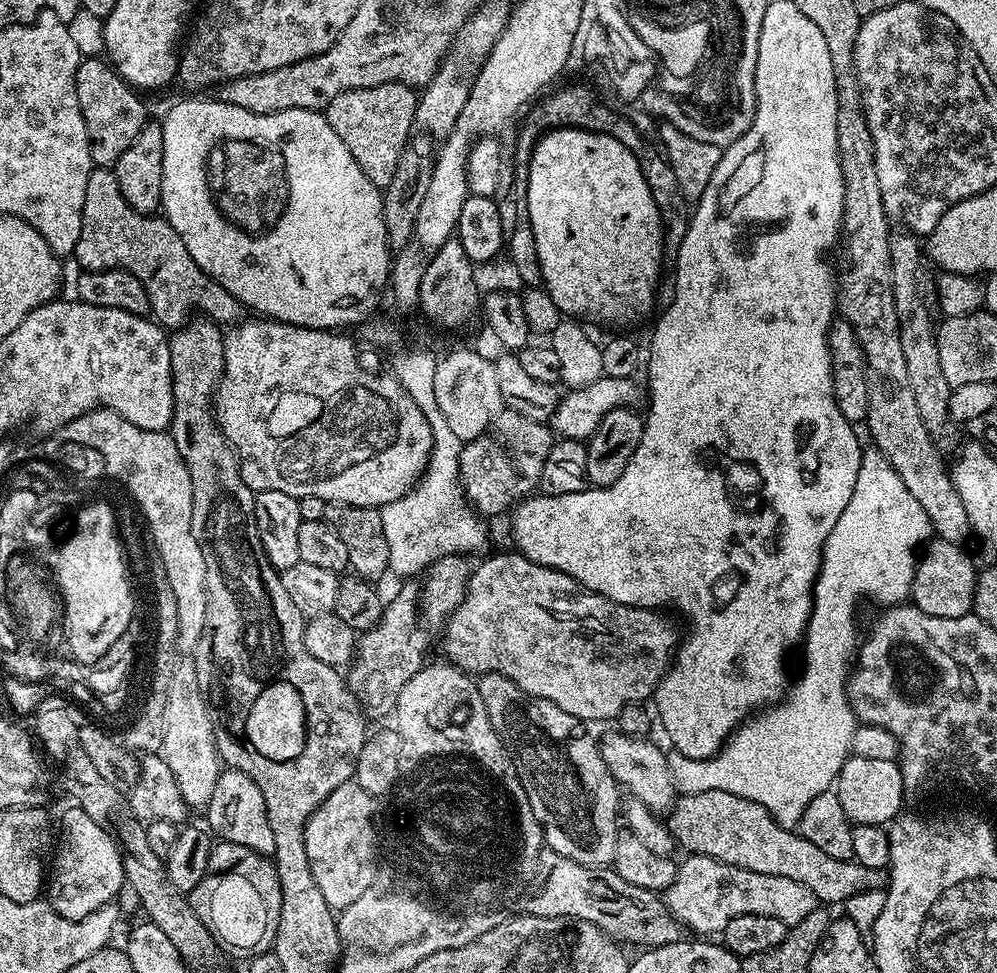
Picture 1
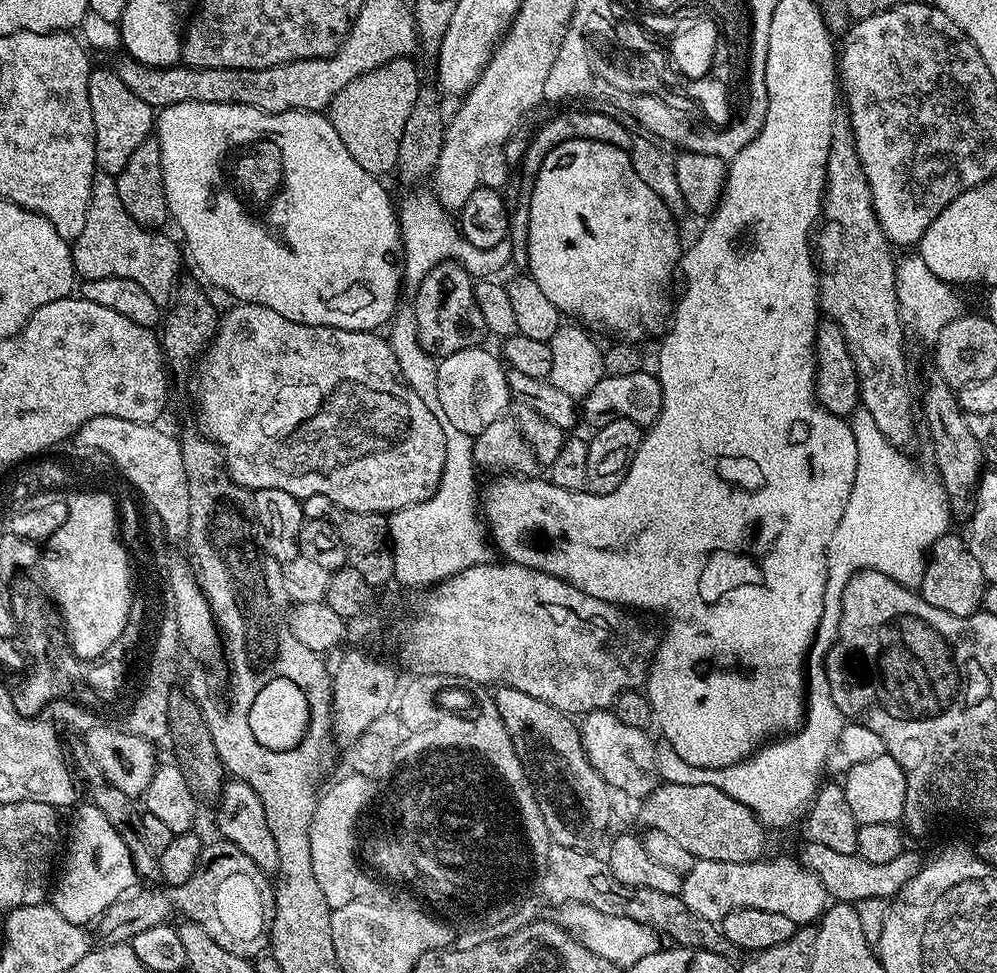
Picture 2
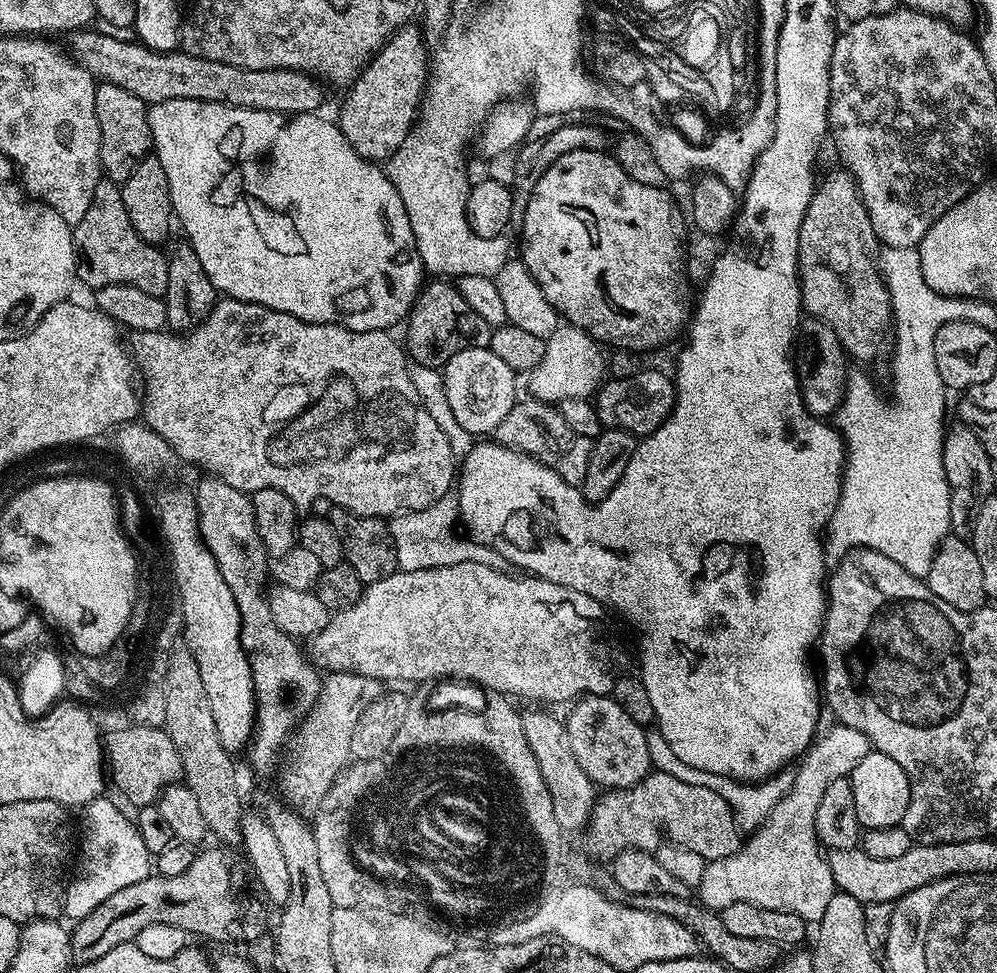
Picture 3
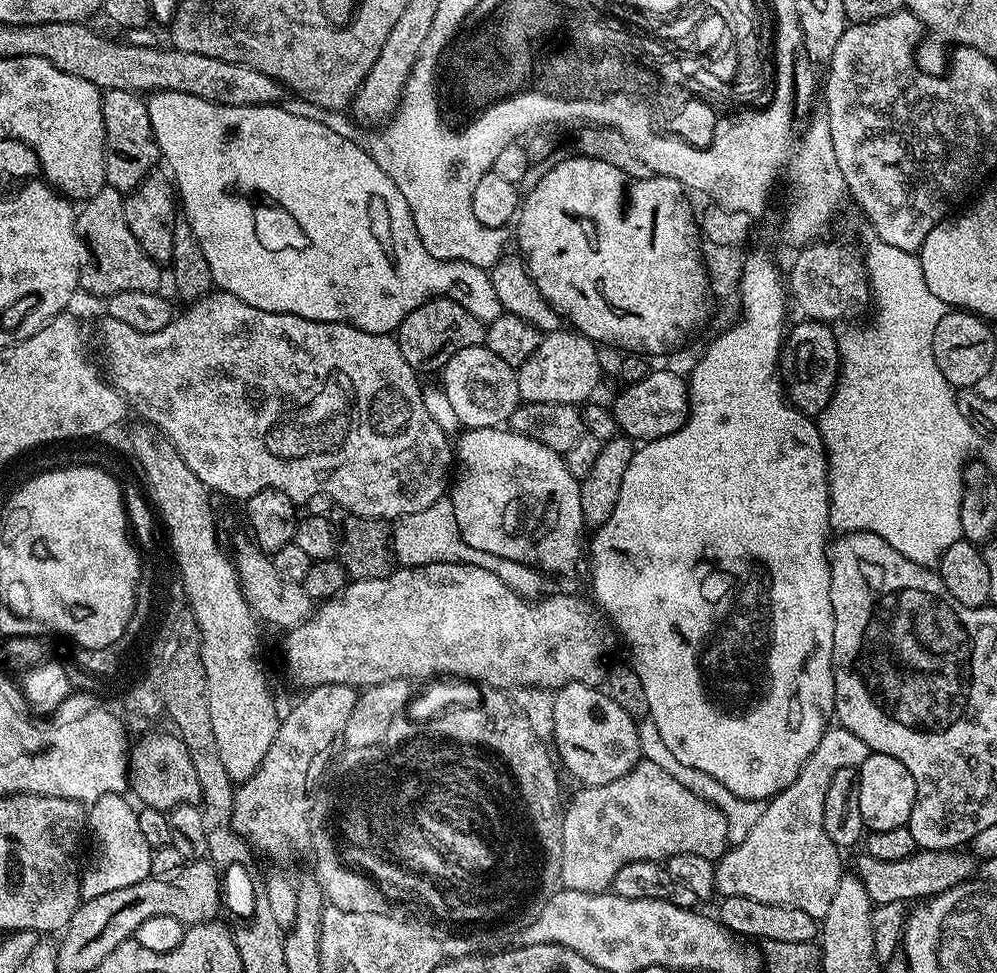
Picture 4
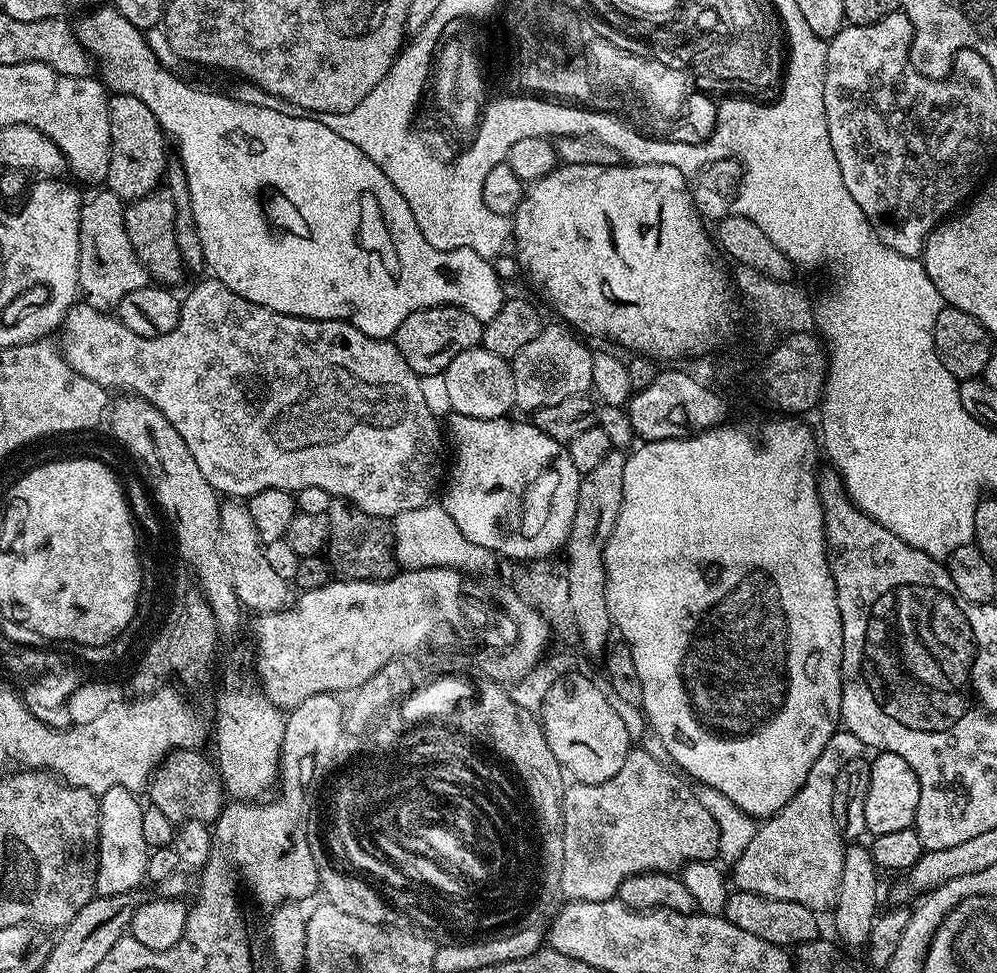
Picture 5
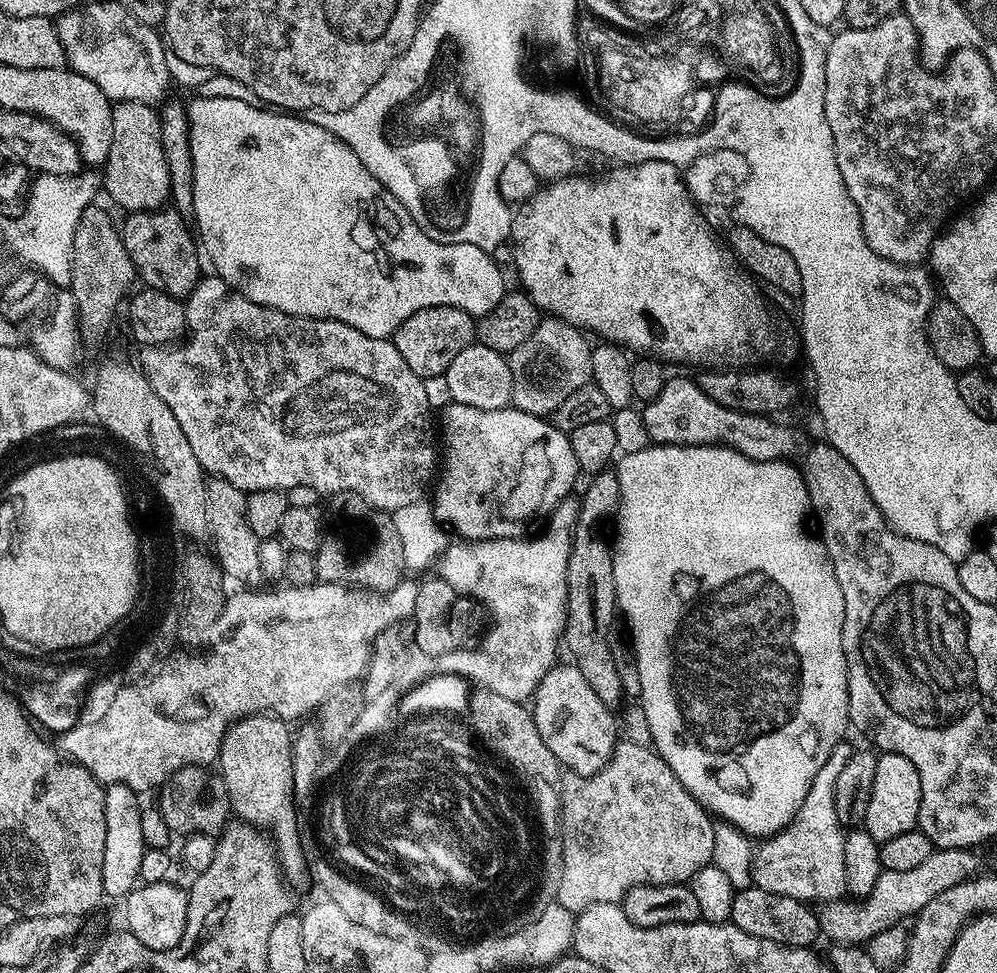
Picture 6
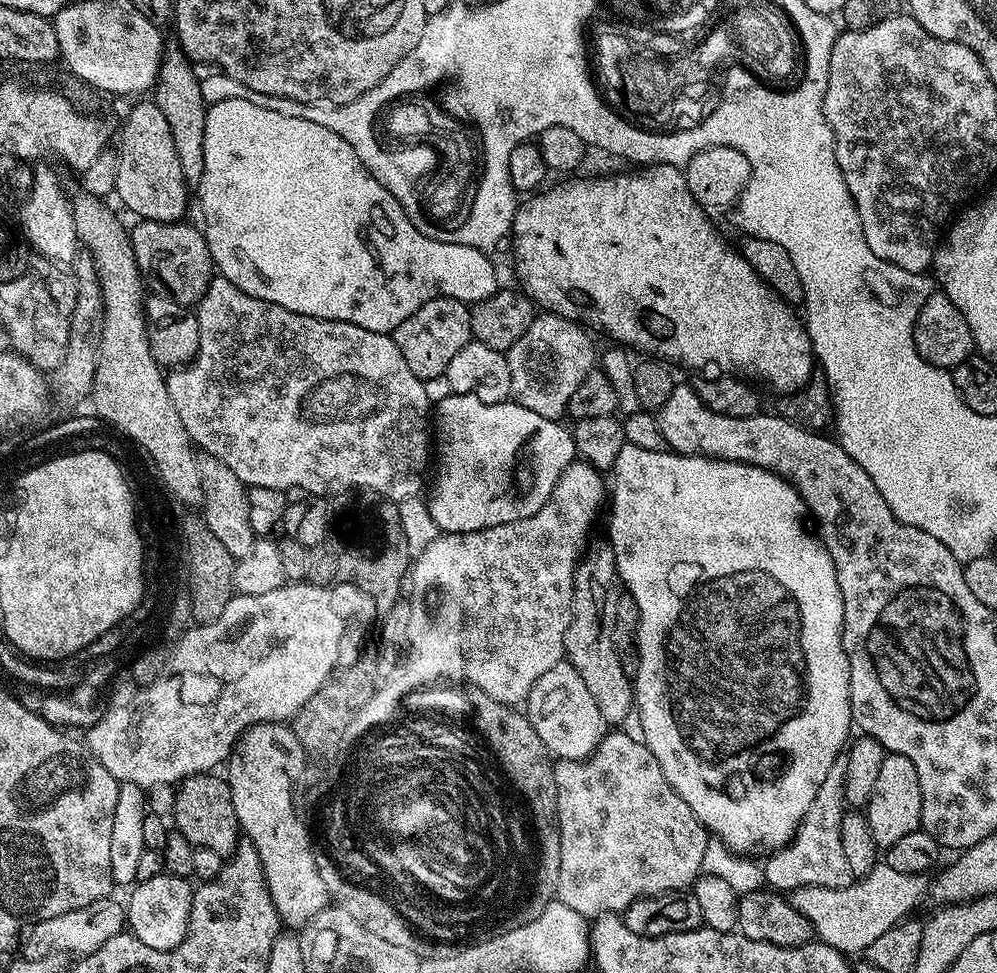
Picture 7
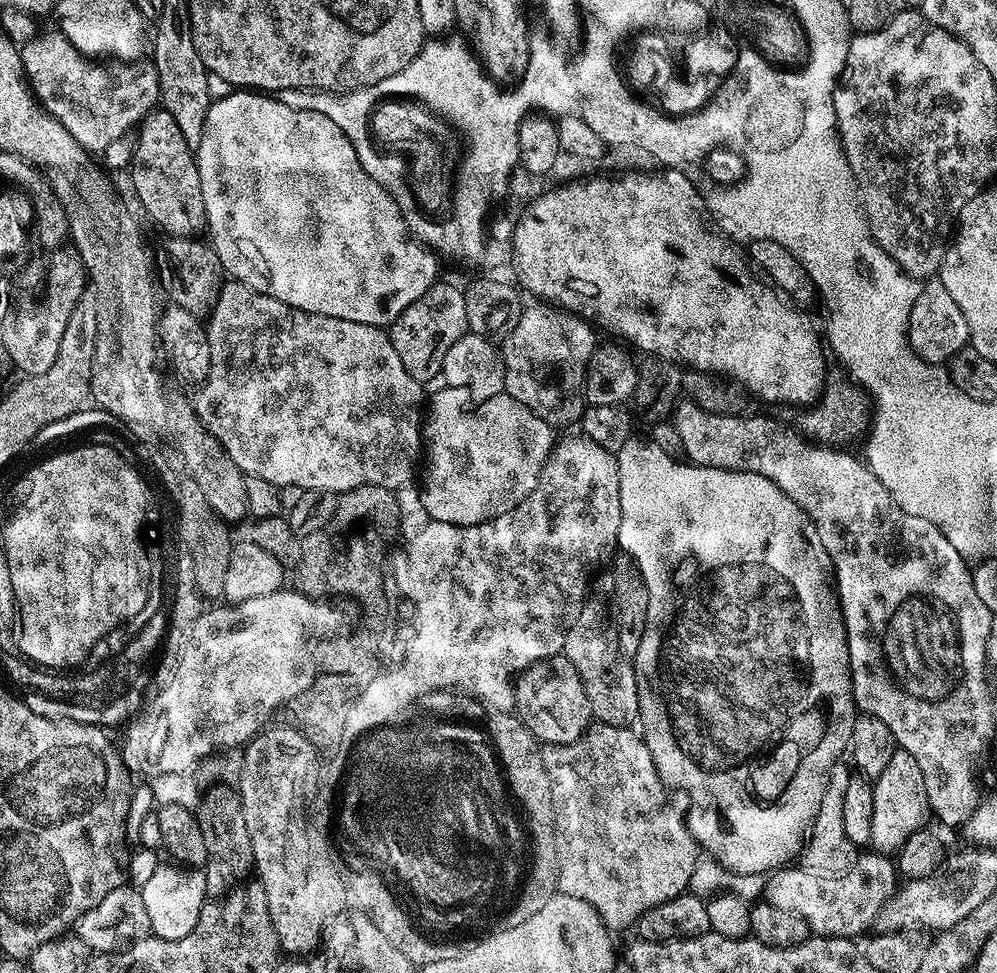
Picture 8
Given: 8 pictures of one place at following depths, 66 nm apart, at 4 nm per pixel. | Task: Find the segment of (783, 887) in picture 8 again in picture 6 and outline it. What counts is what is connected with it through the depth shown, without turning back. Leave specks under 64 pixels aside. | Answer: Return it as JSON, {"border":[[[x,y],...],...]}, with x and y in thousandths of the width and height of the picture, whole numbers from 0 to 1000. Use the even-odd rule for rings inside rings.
{"border":[[[945,872],[936,874],[933,882],[924,886],[918,894],[884,895],[881,906],[877,906],[877,915],[873,915],[871,921],[860,925],[831,925],[821,934],[823,959],[831,962],[835,970],[870,971],[877,960],[918,943],[929,927],[933,927],[933,923],[941,923],[945,915],[953,915],[953,911],[976,903],[984,895],[981,877],[979,872]]]}

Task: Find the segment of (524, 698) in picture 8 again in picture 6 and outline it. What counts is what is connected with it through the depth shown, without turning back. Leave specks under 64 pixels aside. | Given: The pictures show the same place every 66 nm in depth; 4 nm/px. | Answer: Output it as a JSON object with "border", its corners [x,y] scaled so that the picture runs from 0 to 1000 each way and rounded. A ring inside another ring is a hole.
{"border":[[[559,681],[544,696],[542,703],[532,716],[532,731],[544,763],[552,770],[552,775],[571,794],[579,798],[595,798],[608,787],[619,767],[618,740],[615,729],[609,728],[592,709],[592,701],[584,697],[577,681]]]}

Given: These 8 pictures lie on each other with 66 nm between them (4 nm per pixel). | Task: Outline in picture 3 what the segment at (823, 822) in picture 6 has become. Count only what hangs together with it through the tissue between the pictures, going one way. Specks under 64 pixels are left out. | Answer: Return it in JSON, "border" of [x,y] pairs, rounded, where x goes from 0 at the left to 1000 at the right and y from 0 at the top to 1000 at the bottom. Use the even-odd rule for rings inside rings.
{"border":[[[842,742],[836,745],[836,748],[827,747],[819,755],[814,768],[806,774],[800,785],[802,790],[797,790],[792,812],[782,821],[780,828],[774,830],[768,845],[753,856],[743,866],[741,874],[732,878],[732,882],[710,885],[708,898],[704,898],[700,914],[701,928],[707,933],[721,935],[736,931],[736,927],[756,927],[756,931],[768,931],[768,935],[788,935],[788,939],[800,939],[800,943],[807,948],[821,948],[824,939],[828,939],[828,930],[841,914],[837,900],[832,898],[830,881],[818,860],[816,841],[820,838],[820,827],[824,824],[828,808],[846,798],[854,799],[857,787],[861,787],[861,783],[865,783],[869,775],[877,772],[875,764],[865,750],[857,750]]]}

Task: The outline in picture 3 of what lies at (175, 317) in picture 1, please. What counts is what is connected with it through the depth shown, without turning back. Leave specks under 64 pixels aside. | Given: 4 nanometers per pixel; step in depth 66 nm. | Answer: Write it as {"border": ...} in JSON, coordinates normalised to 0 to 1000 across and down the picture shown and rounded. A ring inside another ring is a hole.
{"border":[[[101,183],[98,191],[94,191],[90,216],[86,216],[82,228],[74,231],[72,247],[76,251],[76,283],[81,293],[89,292],[89,297],[95,298],[102,294],[125,292],[138,294],[138,298],[146,298],[146,302],[163,305],[169,285],[169,263],[160,260],[157,252],[143,247],[138,236],[130,232],[130,220],[126,220],[117,186]]]}

